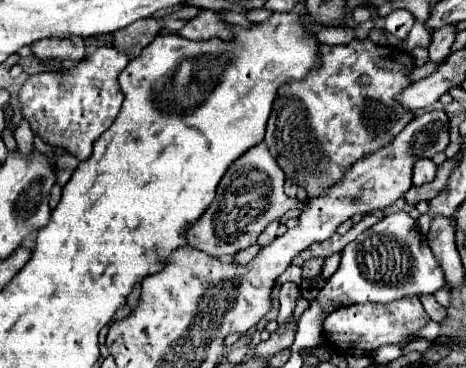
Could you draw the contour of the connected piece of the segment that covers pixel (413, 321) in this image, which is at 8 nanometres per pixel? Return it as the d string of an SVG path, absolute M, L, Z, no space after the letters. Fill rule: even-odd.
M418 297L396 299L396 303L366 303L366 305L346 305L338 307L324 319L324 333L332 347L336 349L360 349L374 351L382 345L408 345L412 335L418 333L430 315L424 311Z

